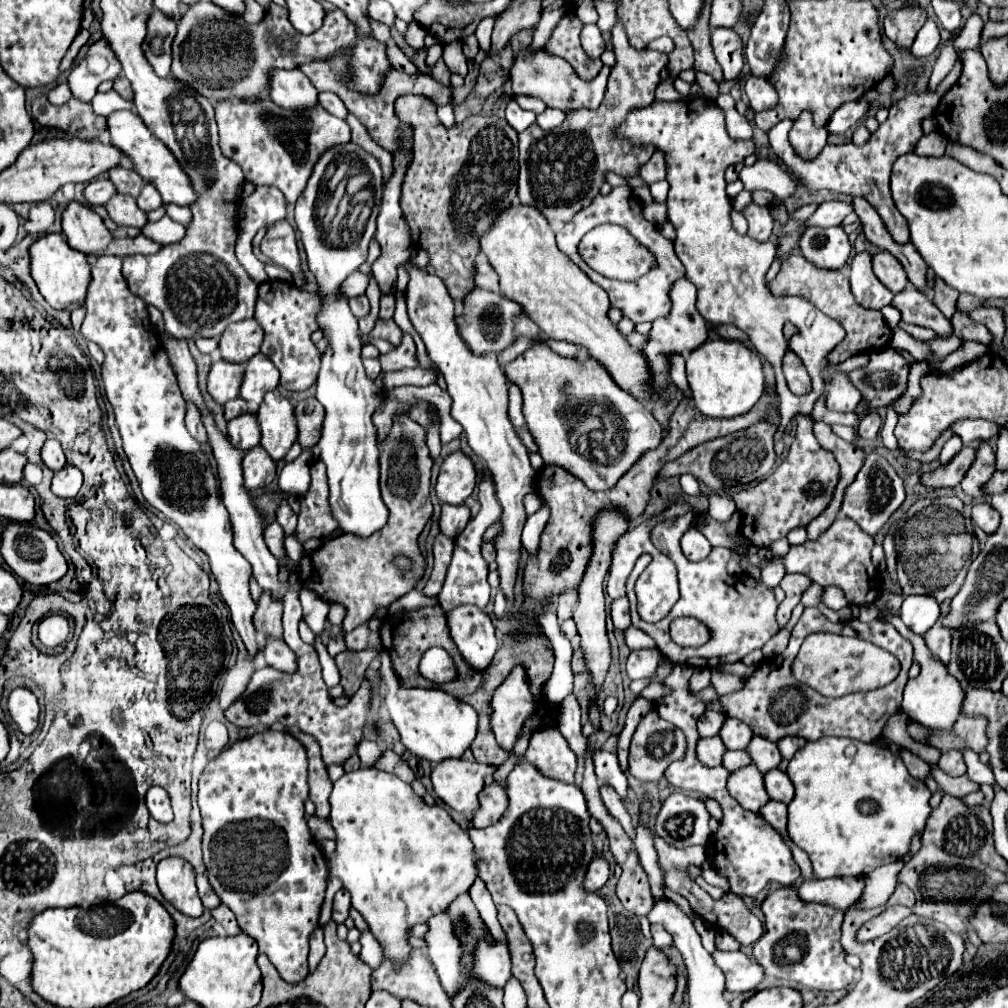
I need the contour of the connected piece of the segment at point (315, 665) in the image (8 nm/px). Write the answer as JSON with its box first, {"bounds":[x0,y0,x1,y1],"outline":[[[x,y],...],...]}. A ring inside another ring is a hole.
{"bounds":[226,534,370,764],"outline":[[[298,534],[286,536],[284,544],[286,544],[286,550],[288,550],[290,558],[296,562],[294,572],[290,574],[292,596],[288,596],[288,600],[284,600],[284,616],[282,616],[284,642],[298,656],[298,672],[290,676],[290,674],[284,674],[284,672],[276,672],[274,668],[256,670],[248,688],[244,690],[244,694],[226,710],[226,718],[232,724],[240,726],[240,728],[250,728],[250,726],[258,726],[258,724],[262,728],[270,728],[272,722],[280,722],[280,724],[286,724],[286,726],[296,726],[302,732],[310,732],[318,740],[324,764],[344,762],[346,758],[350,758],[350,754],[354,752],[354,748],[362,740],[362,734],[364,734],[364,728],[366,728],[366,722],[368,722],[370,684],[364,682],[362,688],[356,692],[354,700],[348,706],[338,708],[334,704],[334,698],[328,694],[328,686],[322,680],[322,666],[318,662],[316,648],[302,642],[302,638],[298,634],[298,624],[302,620],[302,608],[300,608],[300,600],[298,600],[300,584],[296,584],[296,568],[298,568],[300,556],[304,554],[304,548],[302,548],[302,542],[300,542]]]}

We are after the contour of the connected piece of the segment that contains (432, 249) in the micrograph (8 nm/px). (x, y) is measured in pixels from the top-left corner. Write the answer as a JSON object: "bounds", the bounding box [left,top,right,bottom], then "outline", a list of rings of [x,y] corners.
{"bounds":[396,96,518,300],"outline":[[[400,96],[396,116],[414,126],[414,160],[402,182],[400,206],[410,226],[412,240],[430,256],[430,272],[444,280],[450,296],[460,300],[474,288],[474,258],[478,254],[478,236],[488,230],[492,220],[516,198],[518,176],[518,132],[498,116],[470,116],[454,128],[444,128],[428,98]]]}

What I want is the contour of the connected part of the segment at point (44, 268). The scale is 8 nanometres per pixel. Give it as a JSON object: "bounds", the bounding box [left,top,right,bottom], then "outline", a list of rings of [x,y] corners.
{"bounds":[30,234,92,312],"outline":[[[48,234],[30,246],[30,268],[40,294],[54,310],[72,312],[74,308],[84,306],[88,286],[92,282],[90,264],[82,252],[76,252],[68,246],[62,234]]]}

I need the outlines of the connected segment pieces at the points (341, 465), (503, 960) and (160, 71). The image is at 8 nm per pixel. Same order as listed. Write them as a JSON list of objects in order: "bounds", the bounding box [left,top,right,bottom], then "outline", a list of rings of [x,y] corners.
[{"bounds":[296,146,388,536],"outline":[[[344,146],[328,150],[316,164],[308,188],[302,192],[300,200],[296,202],[296,226],[302,236],[302,244],[308,256],[308,268],[316,276],[318,294],[328,308],[318,308],[318,324],[328,338],[328,346],[320,358],[320,372],[316,382],[316,398],[324,406],[326,416],[322,422],[322,436],[314,446],[314,456],[322,460],[328,468],[328,482],[332,494],[332,514],[336,516],[342,532],[352,532],[358,536],[370,536],[372,532],[380,530],[388,520],[388,508],[380,498],[378,488],[378,444],[376,432],[372,424],[372,412],[378,408],[382,390],[366,378],[362,366],[362,342],[358,332],[358,320],[348,306],[348,298],[342,292],[342,282],[366,262],[368,244],[376,232],[376,216],[378,216],[378,202],[380,202],[380,184],[378,176],[372,176],[372,192],[374,198],[370,204],[370,216],[362,232],[358,232],[356,248],[334,248],[330,242],[328,224],[324,224],[324,216],[332,212],[332,200],[336,194],[336,186],[328,186],[330,168],[338,166],[344,160]]]},{"bounds":[472,940,512,986],"outline":[[[480,940],[472,972],[476,972],[476,976],[480,976],[480,980],[484,980],[492,986],[504,986],[506,980],[512,976],[508,944],[494,940],[490,946],[484,940]]]},{"bounds":[144,8,176,78],"outline":[[[154,8],[154,12],[148,18],[148,34],[144,38],[144,54],[154,72],[162,78],[170,74],[170,46],[172,36],[176,34],[176,22]]]}]

